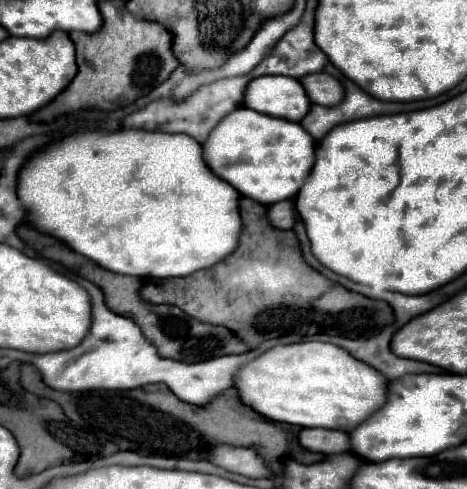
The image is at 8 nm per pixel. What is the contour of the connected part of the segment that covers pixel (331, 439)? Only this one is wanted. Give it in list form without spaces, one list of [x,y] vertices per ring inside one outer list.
[[[303,428],[297,434],[297,440],[303,448],[319,454],[339,454],[351,452],[349,438],[341,430],[321,430],[321,428]]]

